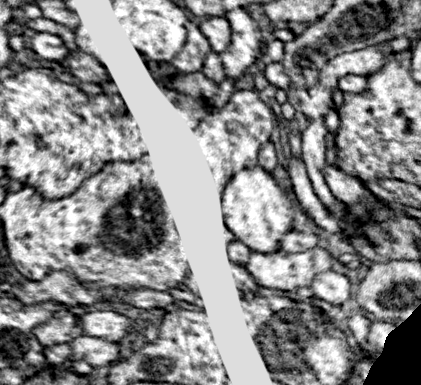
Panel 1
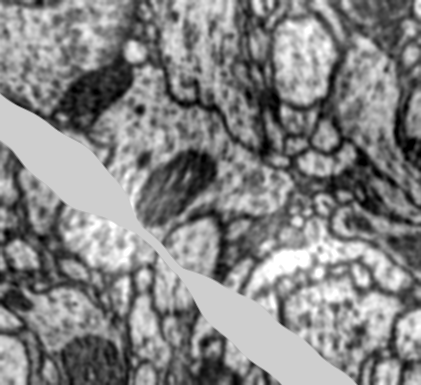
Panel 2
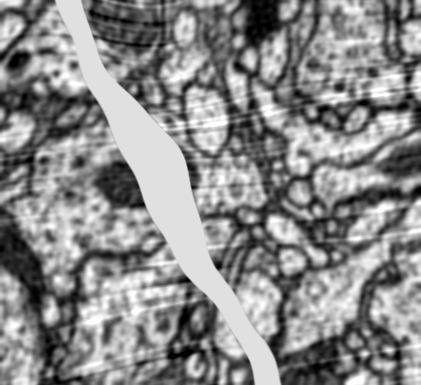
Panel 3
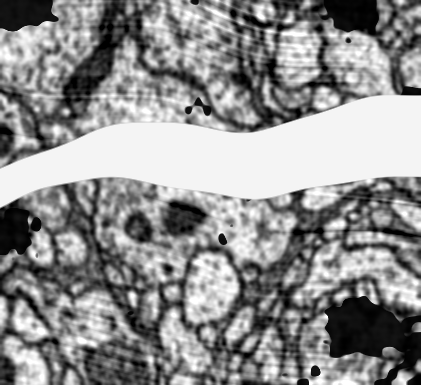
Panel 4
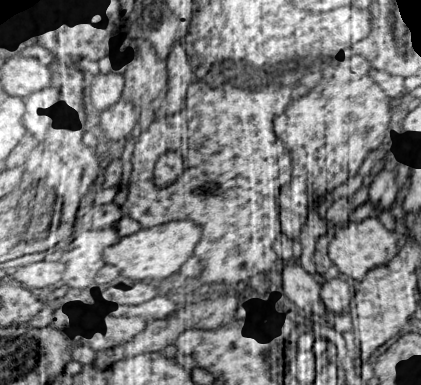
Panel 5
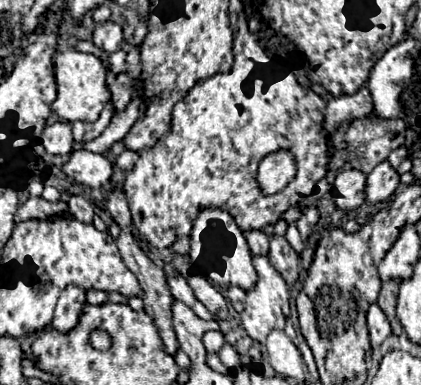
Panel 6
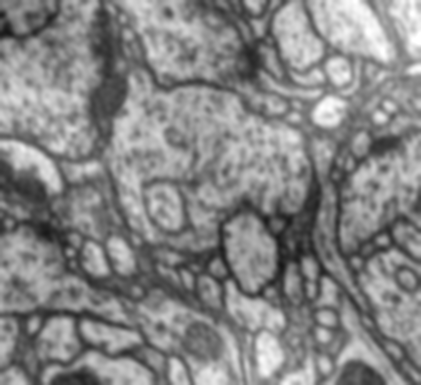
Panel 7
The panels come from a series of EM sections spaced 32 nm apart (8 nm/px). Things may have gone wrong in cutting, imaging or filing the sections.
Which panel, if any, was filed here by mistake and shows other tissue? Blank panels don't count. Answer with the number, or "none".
none

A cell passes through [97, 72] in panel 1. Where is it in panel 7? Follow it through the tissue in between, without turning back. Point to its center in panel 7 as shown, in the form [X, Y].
[269, 58]

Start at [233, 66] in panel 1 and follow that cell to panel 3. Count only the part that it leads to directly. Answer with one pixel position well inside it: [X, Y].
[283, 228]

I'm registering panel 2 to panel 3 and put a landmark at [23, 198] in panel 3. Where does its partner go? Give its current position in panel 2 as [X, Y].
[102, 144]

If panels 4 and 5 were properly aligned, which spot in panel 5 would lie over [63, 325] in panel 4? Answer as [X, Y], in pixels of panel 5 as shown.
[56, 142]

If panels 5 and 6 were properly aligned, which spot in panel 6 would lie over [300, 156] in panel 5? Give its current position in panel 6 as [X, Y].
[190, 81]

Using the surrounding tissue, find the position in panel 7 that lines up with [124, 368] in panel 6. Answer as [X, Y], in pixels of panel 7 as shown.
[416, 313]

